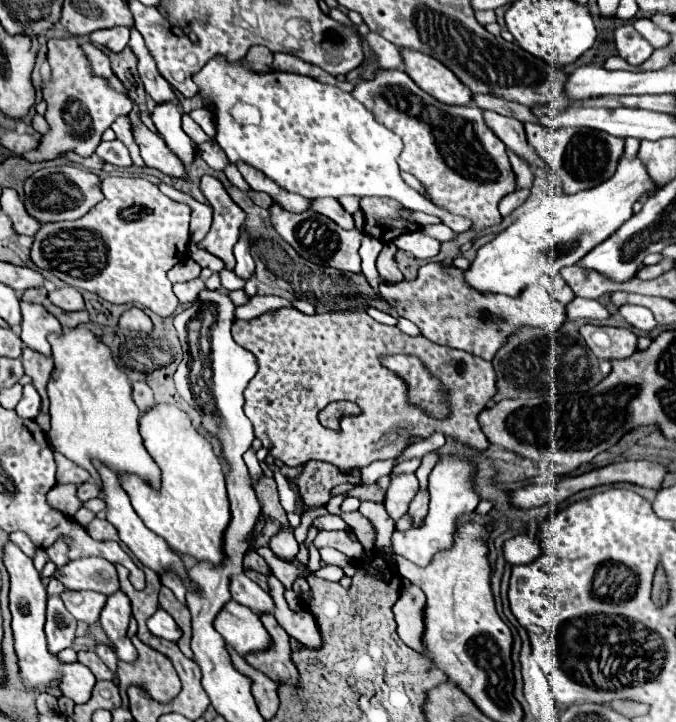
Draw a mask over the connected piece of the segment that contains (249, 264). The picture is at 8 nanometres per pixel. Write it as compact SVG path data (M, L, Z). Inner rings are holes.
M241 236L233 250L235 250L235 258L237 258L235 274L247 282L251 276L255 276L255 262L253 262L251 252L249 252L249 240L247 240L247 236Z

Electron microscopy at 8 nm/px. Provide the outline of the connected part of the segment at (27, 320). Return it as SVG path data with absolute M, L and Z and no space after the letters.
M21 300L21 312L23 312L21 340L29 348L33 348L45 356L51 356L51 346L47 342L47 334L63 330L59 320L51 312L47 312L47 308L43 304L31 304L25 300Z

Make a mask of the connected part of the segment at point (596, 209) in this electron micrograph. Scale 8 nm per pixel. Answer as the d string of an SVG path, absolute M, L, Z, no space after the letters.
M621 158L619 166L617 166L617 172L609 180L599 184L597 188L589 188L589 190L583 190L583 192L573 194L573 196L569 196L569 194L549 194L537 208L519 216L507 230L503 230L489 244L479 248L475 260L463 272L463 278L479 294L505 294L505 296L515 298L527 286L537 284L543 274L561 272L561 268L577 264L587 252L591 252L597 244L605 242L625 220L629 220L631 214L633 214L633 204L641 196L653 192L655 188L657 188L657 182L649 176L647 168L643 166L643 162L639 158L633 158L633 160Z

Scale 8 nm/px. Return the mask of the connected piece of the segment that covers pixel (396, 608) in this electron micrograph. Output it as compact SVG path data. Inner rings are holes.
M411 584L401 594L392 608L397 624L397 633L401 640L417 652L427 652L423 644L423 610L425 610L425 594L419 586Z

